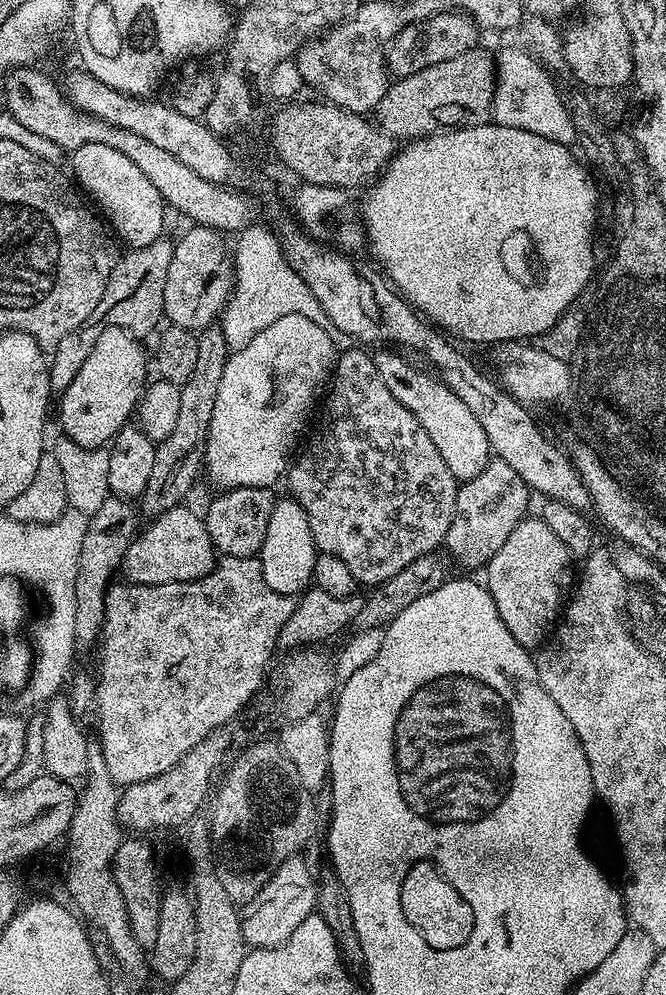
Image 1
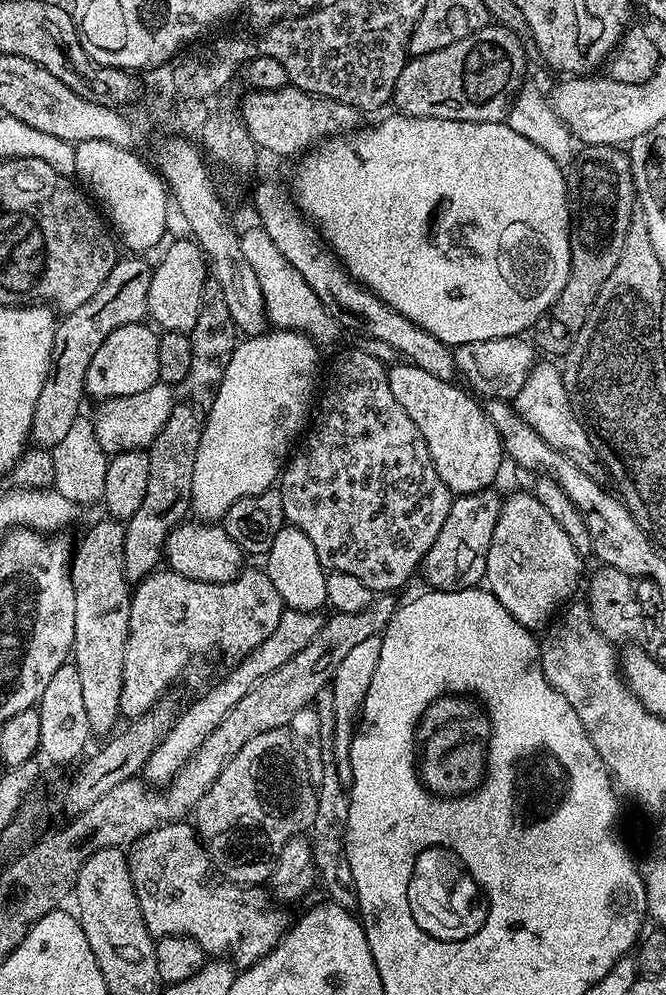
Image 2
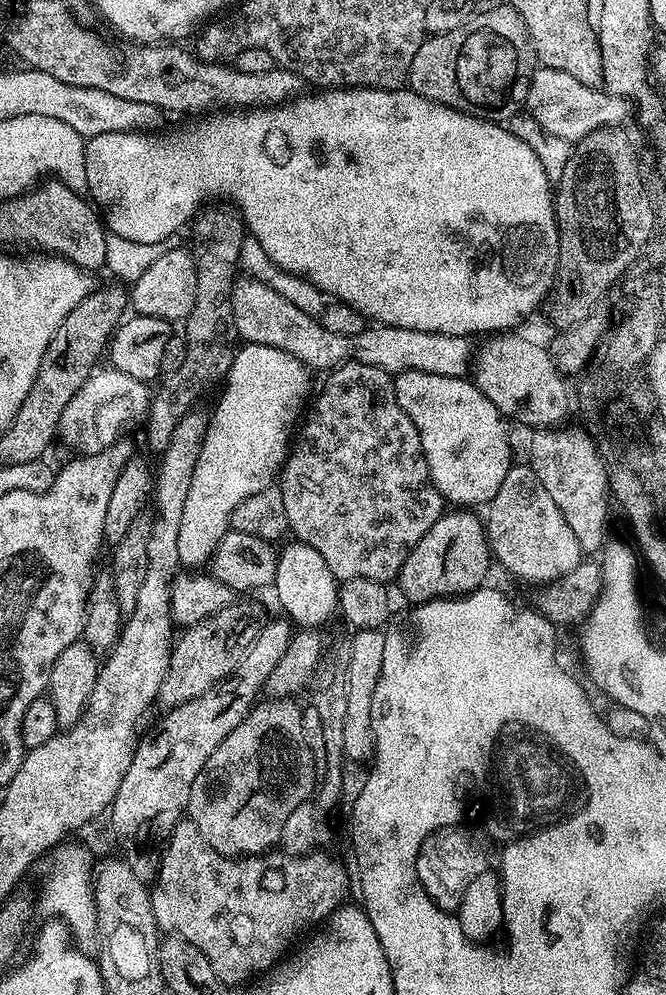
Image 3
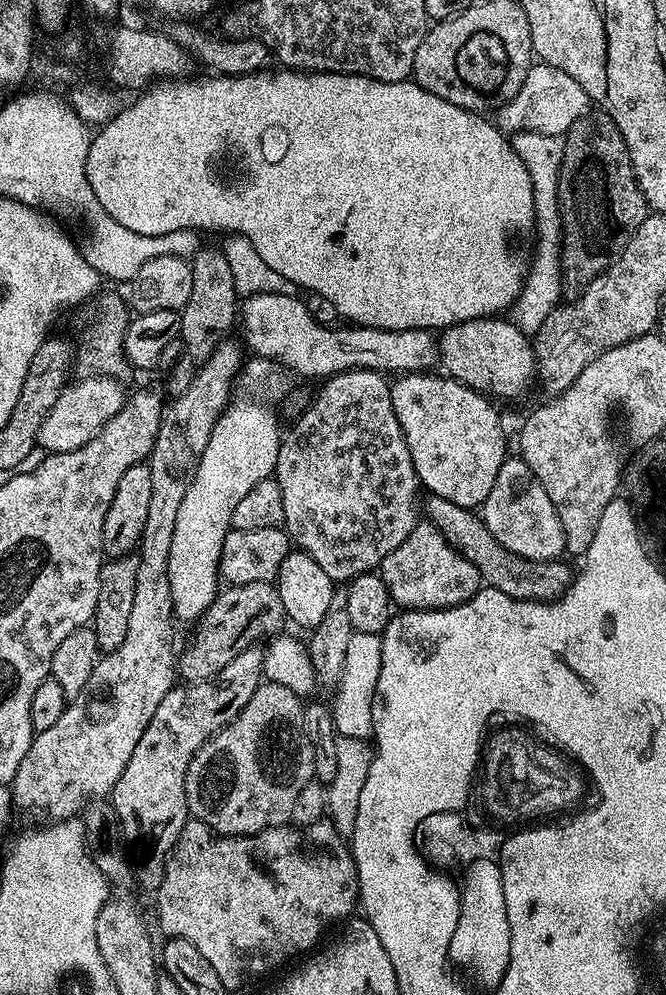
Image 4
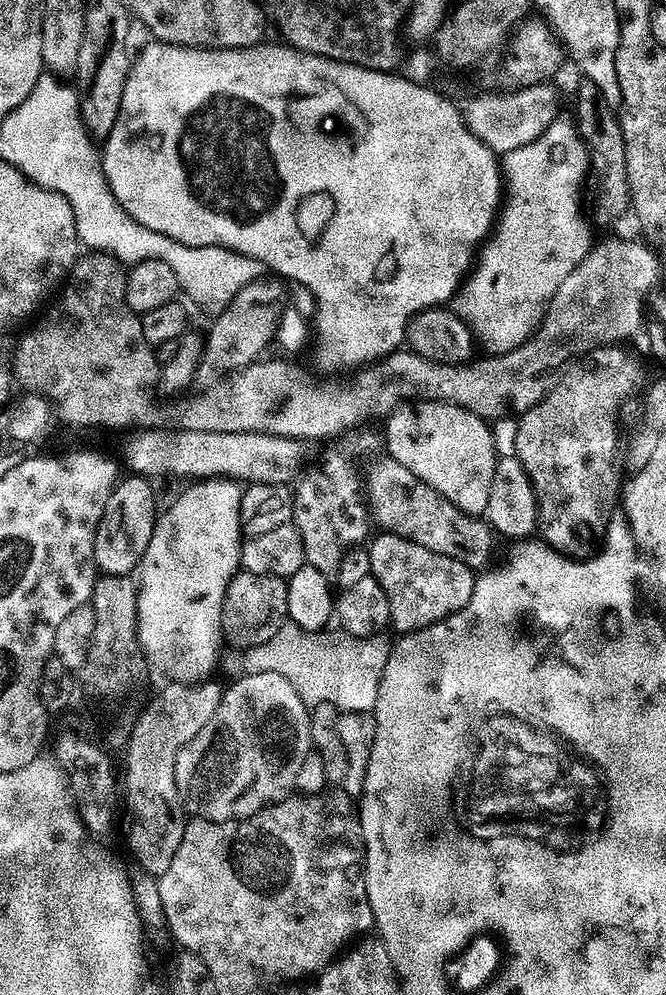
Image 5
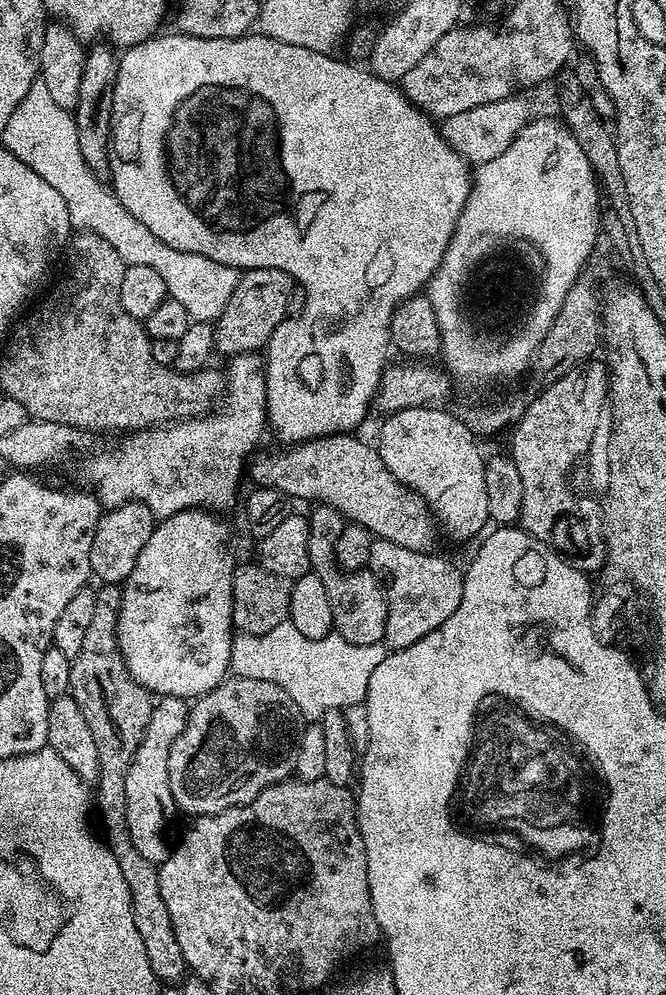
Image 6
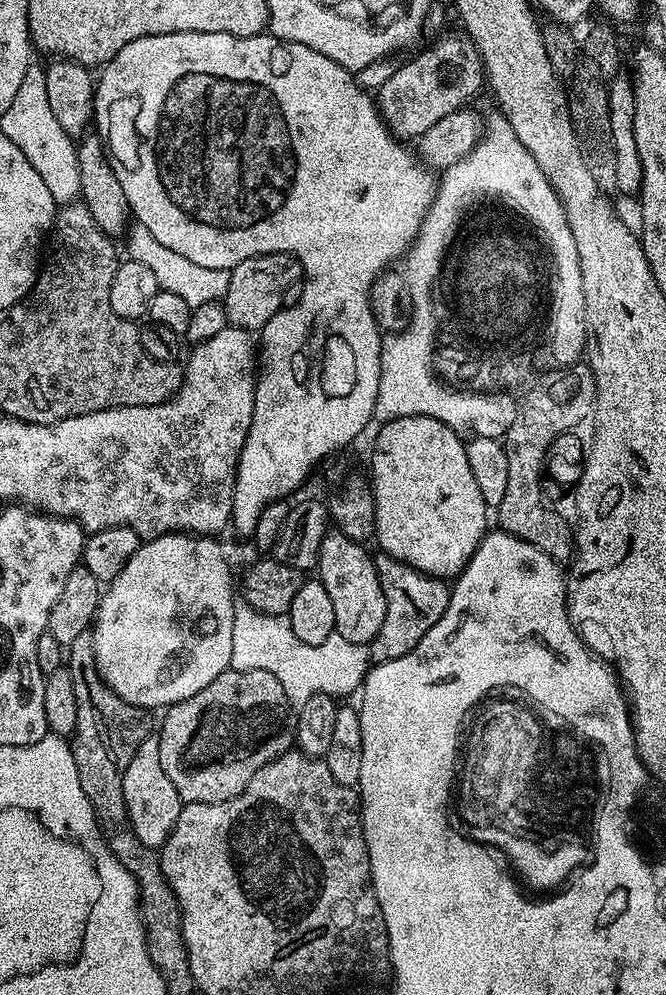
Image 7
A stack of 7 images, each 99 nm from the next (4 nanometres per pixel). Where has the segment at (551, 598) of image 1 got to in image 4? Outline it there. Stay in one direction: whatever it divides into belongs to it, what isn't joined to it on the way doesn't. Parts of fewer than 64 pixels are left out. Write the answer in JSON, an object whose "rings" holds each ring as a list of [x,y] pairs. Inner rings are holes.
{"rings":[[[523,458],[515,459],[505,459],[498,478],[494,478],[494,487],[482,505],[484,524],[506,550],[523,559],[552,561],[563,557],[566,549],[558,510],[554,510],[550,494],[546,494],[528,463]]]}

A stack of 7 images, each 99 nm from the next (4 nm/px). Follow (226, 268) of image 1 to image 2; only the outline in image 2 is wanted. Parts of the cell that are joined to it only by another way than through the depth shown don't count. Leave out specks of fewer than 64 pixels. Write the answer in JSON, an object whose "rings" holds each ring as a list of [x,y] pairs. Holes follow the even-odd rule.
{"rings":[[[173,239],[170,250],[152,269],[148,294],[148,316],[157,329],[165,332],[191,333],[194,322],[198,322],[198,310],[202,306],[204,285],[210,280],[210,267],[204,251],[195,239]]]}

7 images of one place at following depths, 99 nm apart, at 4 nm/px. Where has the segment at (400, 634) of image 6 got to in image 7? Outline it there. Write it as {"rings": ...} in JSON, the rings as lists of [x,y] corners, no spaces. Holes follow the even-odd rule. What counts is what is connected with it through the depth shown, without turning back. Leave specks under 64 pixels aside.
{"rings":[[[380,554],[375,557],[375,562],[378,582],[386,598],[386,618],[382,618],[382,630],[378,630],[366,647],[369,661],[381,664],[402,658],[402,654],[410,654],[410,650],[422,642],[422,634],[446,614],[450,588],[441,577],[428,576],[393,556]]]}

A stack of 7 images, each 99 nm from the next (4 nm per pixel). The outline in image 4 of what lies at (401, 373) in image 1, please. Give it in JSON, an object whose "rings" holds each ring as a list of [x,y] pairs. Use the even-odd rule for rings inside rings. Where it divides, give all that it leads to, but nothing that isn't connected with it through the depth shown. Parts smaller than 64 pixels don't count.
{"rings":[[[410,372],[391,381],[394,414],[398,414],[398,422],[406,434],[421,485],[433,496],[449,499],[460,507],[479,509],[506,459],[500,416],[485,393],[475,392],[447,374],[432,375],[436,374]]]}

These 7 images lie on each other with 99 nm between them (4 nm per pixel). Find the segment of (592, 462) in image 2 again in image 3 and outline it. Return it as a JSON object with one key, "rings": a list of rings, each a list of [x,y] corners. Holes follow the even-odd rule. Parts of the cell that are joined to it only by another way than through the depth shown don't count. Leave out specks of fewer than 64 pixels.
{"rings":[[[500,334],[489,339],[492,341],[485,346],[484,353],[481,356],[479,353],[474,383],[509,421],[533,424],[531,427],[536,430],[551,429],[567,414],[568,404],[570,408],[569,385],[568,388],[564,385],[565,377],[557,370],[545,345],[543,348],[524,336],[512,335],[516,334]]]}

